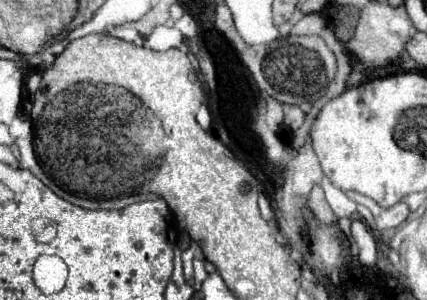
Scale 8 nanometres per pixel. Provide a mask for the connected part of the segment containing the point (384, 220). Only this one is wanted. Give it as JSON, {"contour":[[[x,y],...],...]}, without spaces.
{"contour":[[[350,193],[350,197],[352,197],[354,201],[366,205],[366,207],[372,211],[378,229],[394,229],[394,227],[402,225],[402,223],[406,221],[406,217],[410,215],[408,205],[402,203],[402,201],[396,203],[396,205],[392,205],[392,207],[388,207],[388,209],[384,209],[384,207],[380,207],[376,201],[372,201],[370,197],[364,197],[364,195],[358,195],[358,193]]]}

